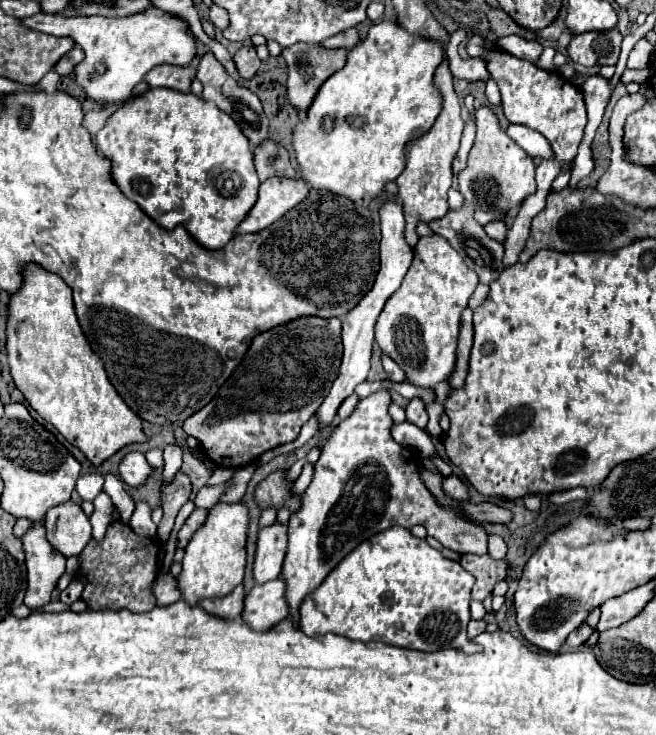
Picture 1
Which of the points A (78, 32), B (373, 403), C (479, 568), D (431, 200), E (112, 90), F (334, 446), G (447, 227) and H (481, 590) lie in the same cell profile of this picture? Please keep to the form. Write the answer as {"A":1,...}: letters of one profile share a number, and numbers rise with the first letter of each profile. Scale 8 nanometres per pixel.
{"A":1,"B":2,"C":3,"D":4,"E":1,"F":2,"G":5,"H":3}

